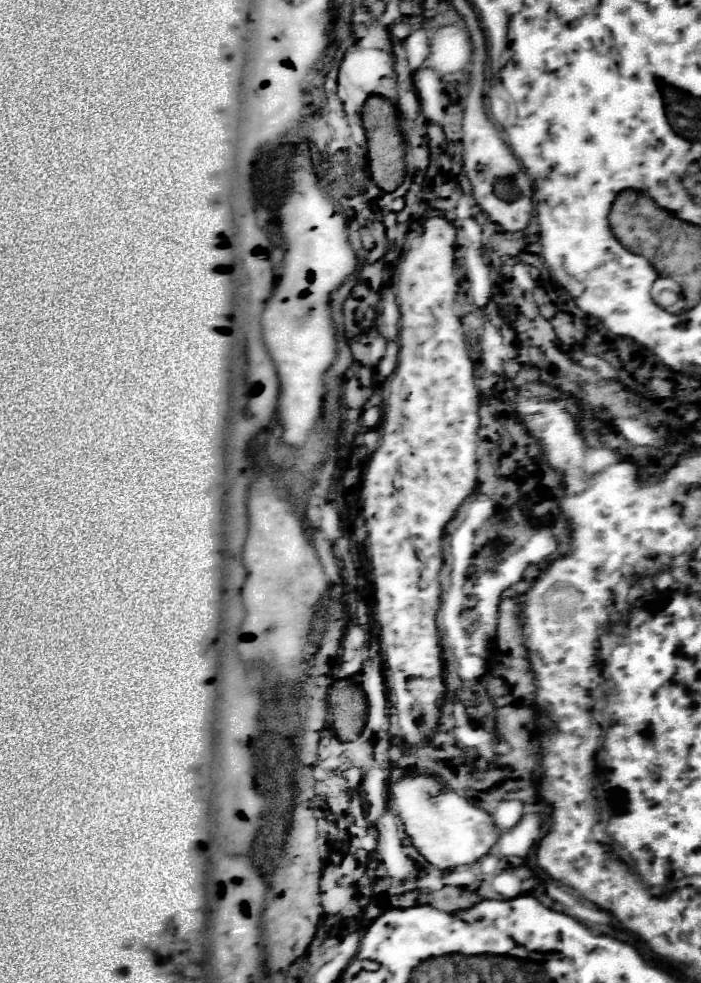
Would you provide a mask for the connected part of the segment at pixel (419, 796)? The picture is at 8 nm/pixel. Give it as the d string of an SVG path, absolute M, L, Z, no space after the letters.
M401 777L389 785L391 803L399 809L405 823L405 831L411 837L419 853L439 869L451 869L457 865L475 863L489 853L491 845L497 843L499 831L479 805L469 803L457 793L441 787L435 777Z

